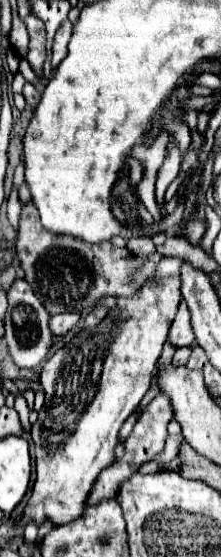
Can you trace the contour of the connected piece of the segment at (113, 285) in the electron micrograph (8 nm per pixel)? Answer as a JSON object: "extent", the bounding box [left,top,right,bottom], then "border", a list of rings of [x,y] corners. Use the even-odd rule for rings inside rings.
{"extent":[16,203,156,315],"border":[[[32,203],[22,207],[16,251],[24,269],[24,279],[32,285],[36,297],[40,297],[50,315],[88,311],[88,305],[102,297],[132,297],[132,293],[156,271],[156,263],[150,259],[144,261],[142,267],[130,271],[126,247],[118,249],[110,243],[90,245],[72,235],[46,231],[40,225],[40,217]]]}

